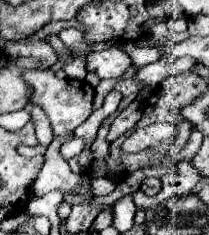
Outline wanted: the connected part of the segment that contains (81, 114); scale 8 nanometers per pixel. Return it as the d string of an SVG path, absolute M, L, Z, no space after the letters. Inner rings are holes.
M28 71L24 77L34 87L32 103L42 107L46 117L50 119L50 125L54 131L52 147L62 145L64 137L68 137L74 131L74 127L78 127L82 121L86 121L90 117L92 99L94 99L92 85L88 85L86 81L76 81L76 79L58 79L52 71Z

